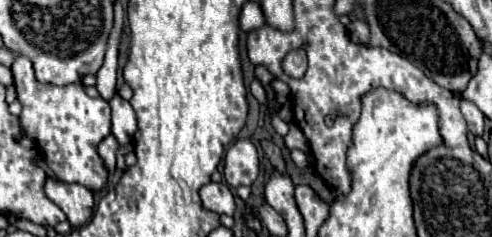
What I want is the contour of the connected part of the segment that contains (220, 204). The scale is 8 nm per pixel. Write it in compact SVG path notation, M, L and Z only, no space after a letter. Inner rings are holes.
M208 183L200 189L200 199L202 207L206 211L218 213L218 215L232 215L236 205L234 205L234 195L226 183Z

